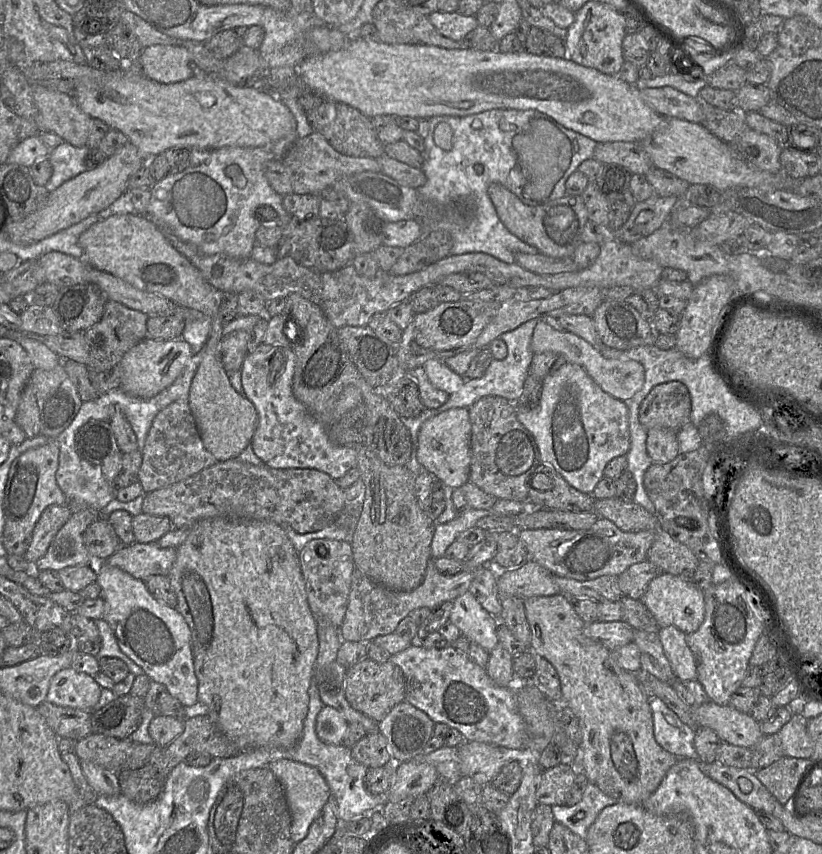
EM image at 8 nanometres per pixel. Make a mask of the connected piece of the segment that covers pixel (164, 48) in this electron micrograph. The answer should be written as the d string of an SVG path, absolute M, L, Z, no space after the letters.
M153 45L142 49L137 59L142 72L159 83L175 83L196 73L189 52L175 45Z

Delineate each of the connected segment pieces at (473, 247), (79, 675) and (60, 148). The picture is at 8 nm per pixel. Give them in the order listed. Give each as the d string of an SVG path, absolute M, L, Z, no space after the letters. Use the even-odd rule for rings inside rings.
M491 109L484 112L480 112L477 114L472 114L469 116L434 116L429 119L429 132L427 137L424 139L425 149L422 152L422 156L424 158L423 165L421 169L425 173L427 177L426 183L417 188L419 194L419 200L421 198L421 203L419 207L419 203L416 207L416 218L426 220L428 225L432 229L445 229L448 230L452 236L453 245L450 251L450 255L459 255L471 252L483 252L487 253L491 256L498 257L501 260L504 260L507 264L515 263L515 256L517 253L527 253L527 254L537 254L539 251L534 246L531 246L518 237L513 235L509 230L503 225L501 220L499 219L496 209L492 203L492 200L489 197L487 192L488 186L491 183L499 183L514 193L524 204L528 206L538 206L545 203L548 203L552 200L556 200L562 198L566 195L565 184L568 177L575 172L579 165L586 159L590 159L593 156L594 149L598 144L596 141L591 138L584 136L580 133L577 133L571 129L567 129L560 123L558 123L552 117L539 112L535 109L528 110L516 110L516 109ZM440 123L447 123L453 132L452 136L452 147L448 151L444 151L439 148L434 141L434 132L437 126Z
M70 667L51 678L46 701L62 707L92 711L100 698L101 689L93 676Z
M63 142L50 150L48 159L52 175L44 185L48 192L87 170L84 159L89 152L88 146L73 146Z

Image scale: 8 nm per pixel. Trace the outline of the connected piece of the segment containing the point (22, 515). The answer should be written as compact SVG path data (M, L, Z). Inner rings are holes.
M50 439L43 446L28 449L11 464L3 499L3 546L8 555L24 556L32 539L33 529L43 511L50 505L67 505L72 513L89 509L71 502L59 488L55 473L58 468L59 445Z

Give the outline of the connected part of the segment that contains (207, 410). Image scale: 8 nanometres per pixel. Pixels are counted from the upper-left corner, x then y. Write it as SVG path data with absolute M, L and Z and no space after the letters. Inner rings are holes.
M220 316L212 319L203 359L192 379L188 398L203 444L218 461L238 457L251 444L259 422L255 406L246 395L241 395L233 388L222 365L219 343L225 324Z

